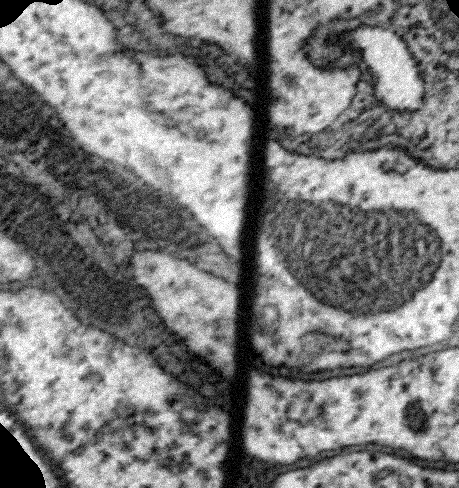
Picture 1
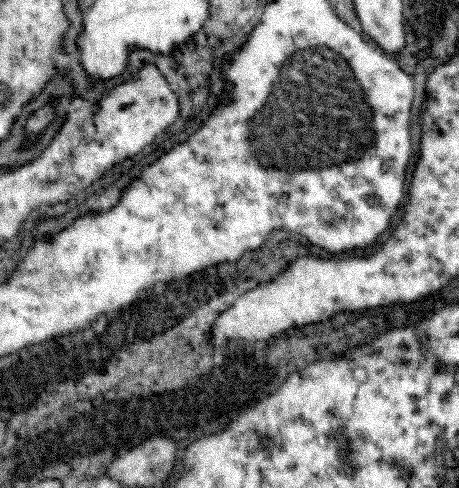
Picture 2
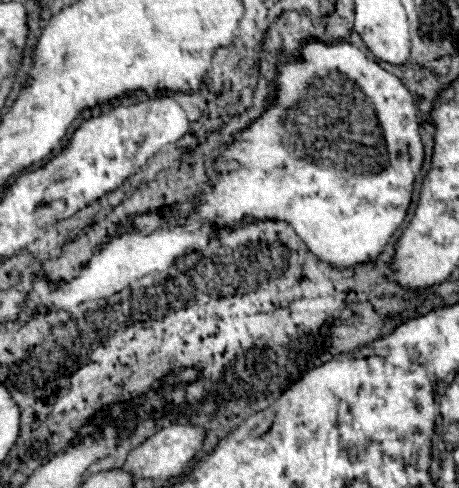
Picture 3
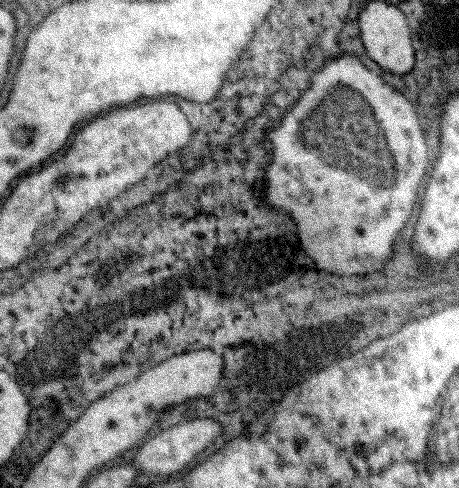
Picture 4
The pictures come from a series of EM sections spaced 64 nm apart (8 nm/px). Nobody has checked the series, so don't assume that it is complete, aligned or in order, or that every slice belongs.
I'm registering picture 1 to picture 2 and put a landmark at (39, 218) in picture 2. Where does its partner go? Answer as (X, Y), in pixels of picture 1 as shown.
(195, 61)

